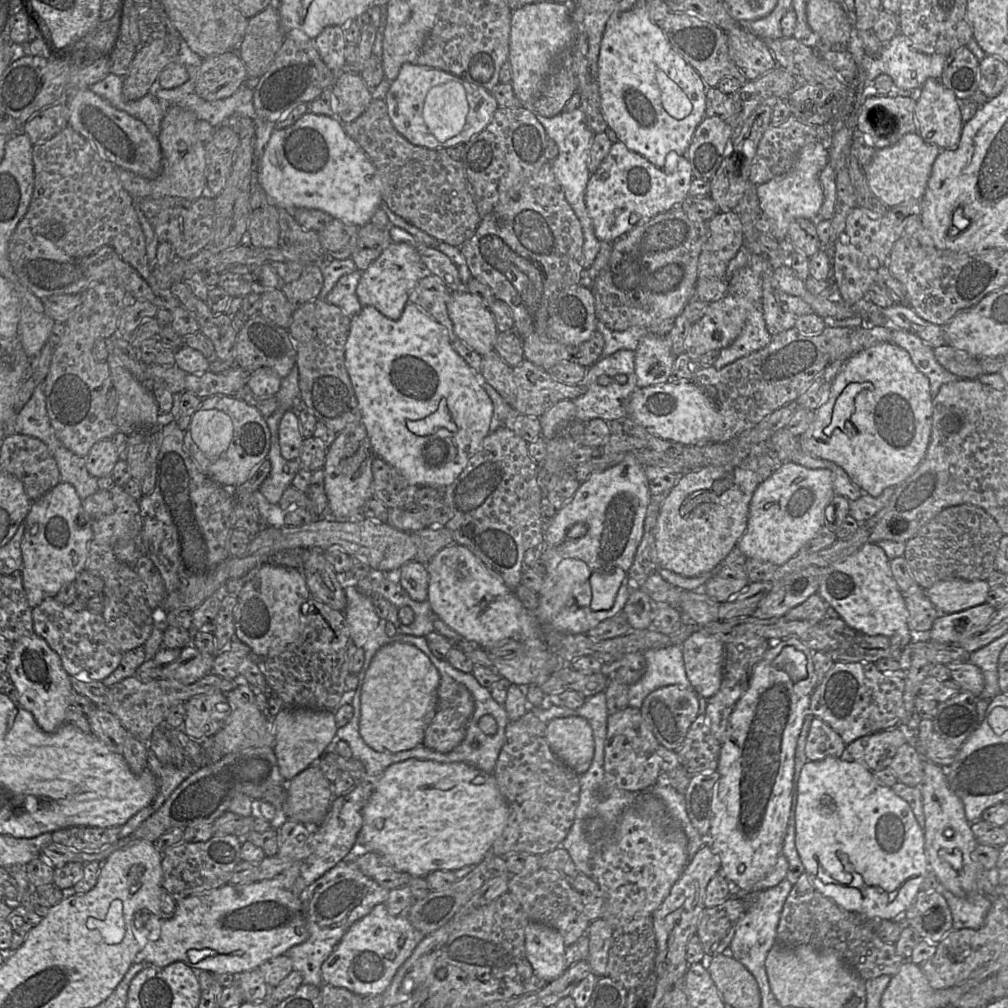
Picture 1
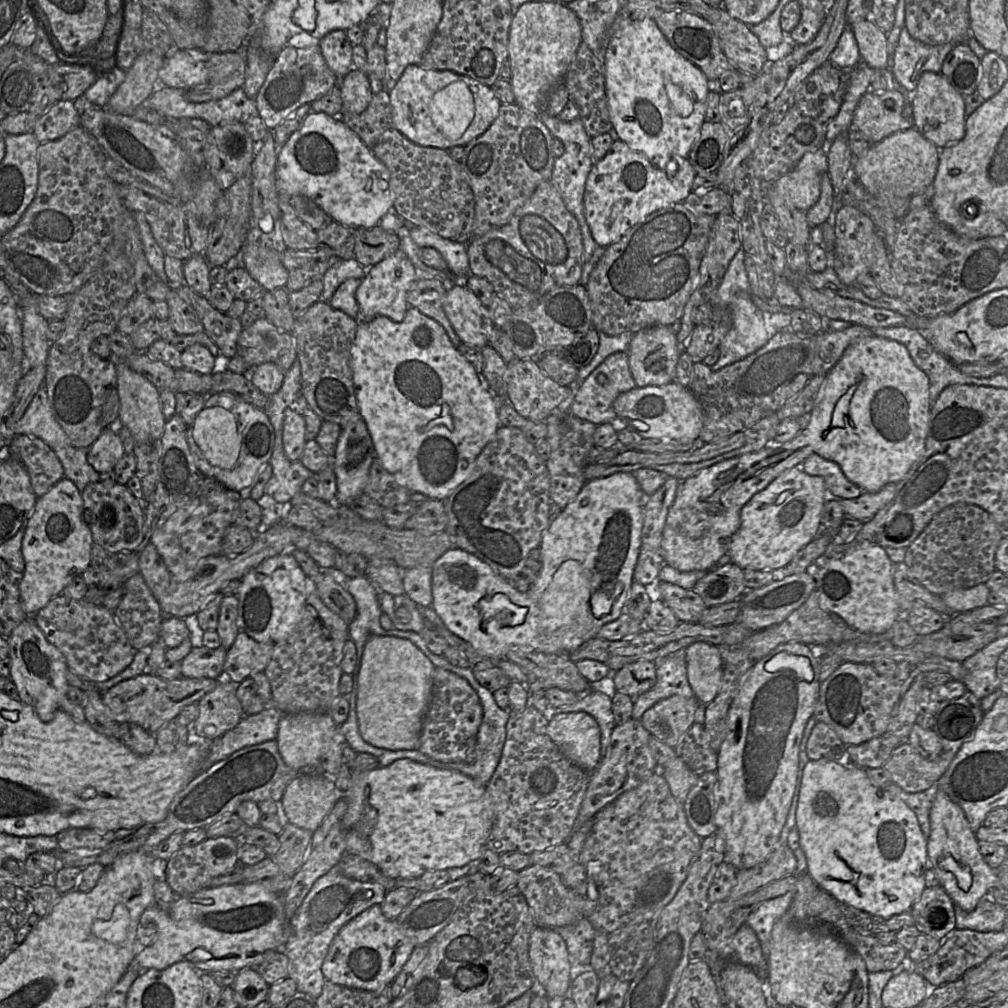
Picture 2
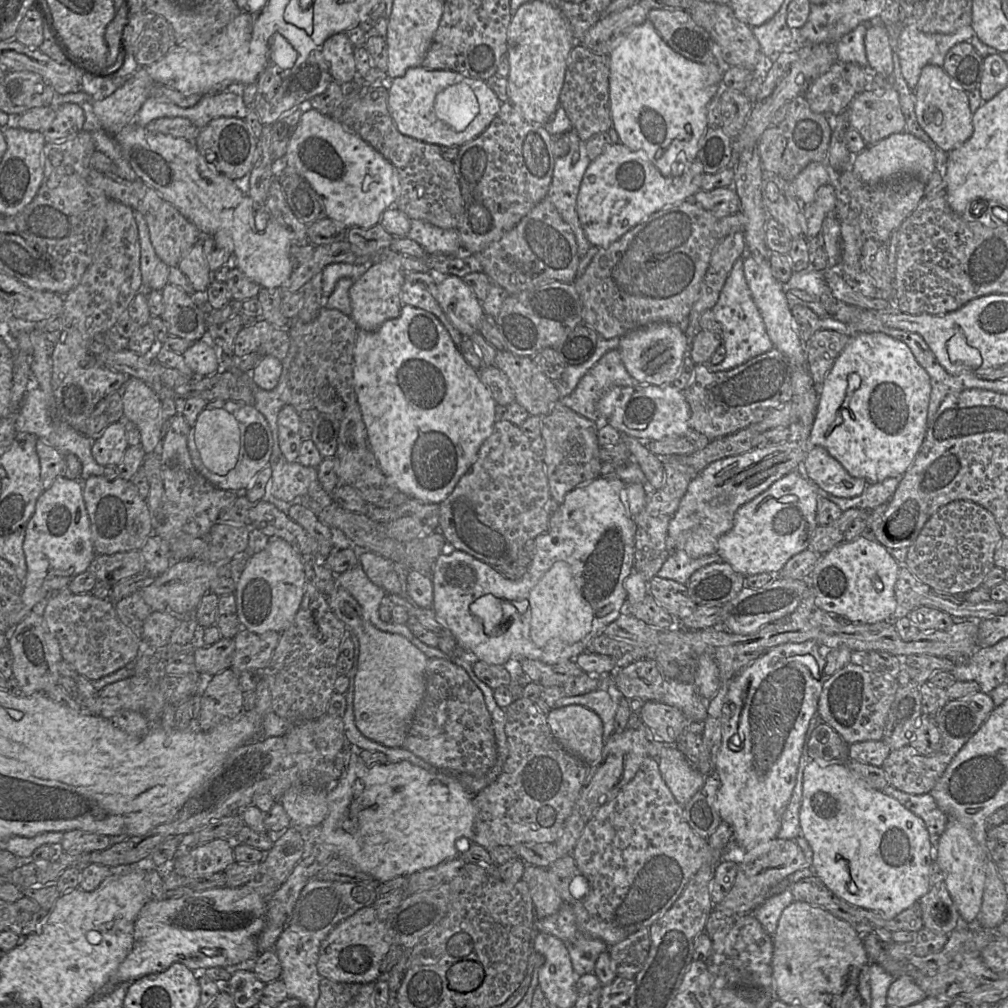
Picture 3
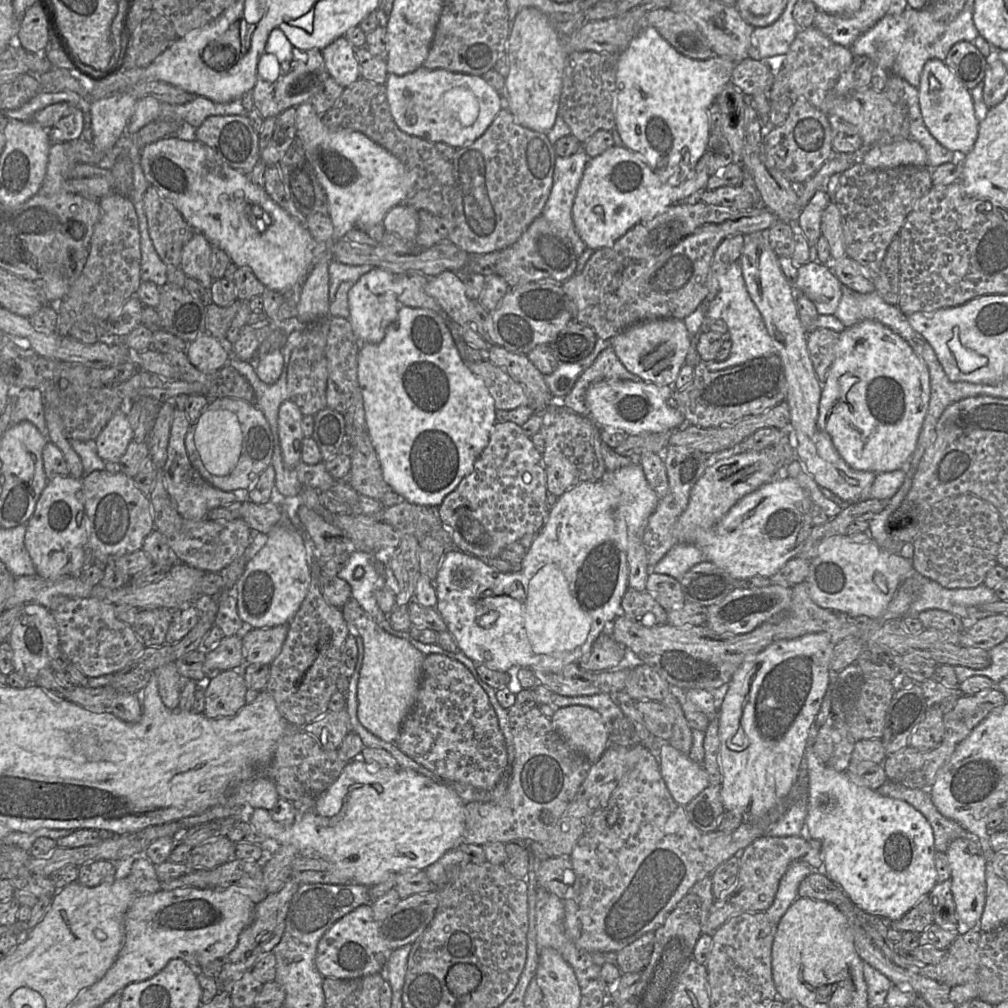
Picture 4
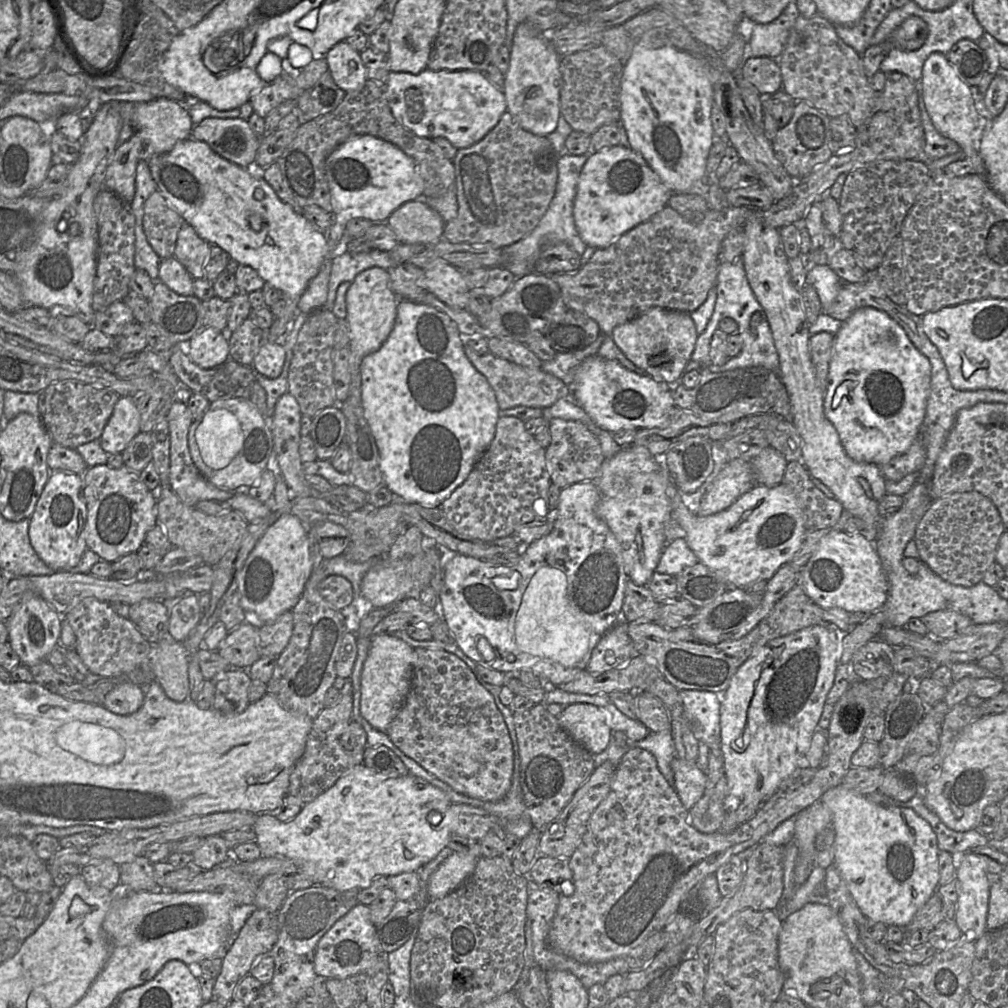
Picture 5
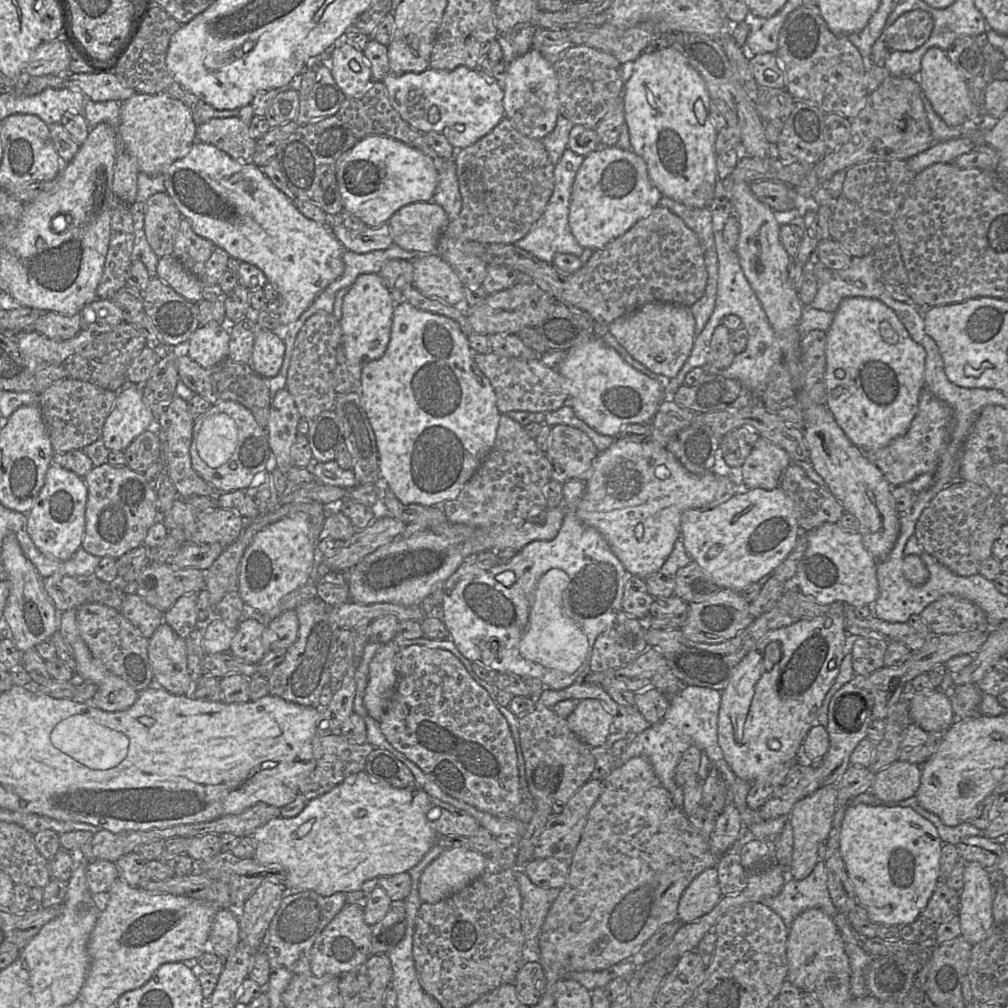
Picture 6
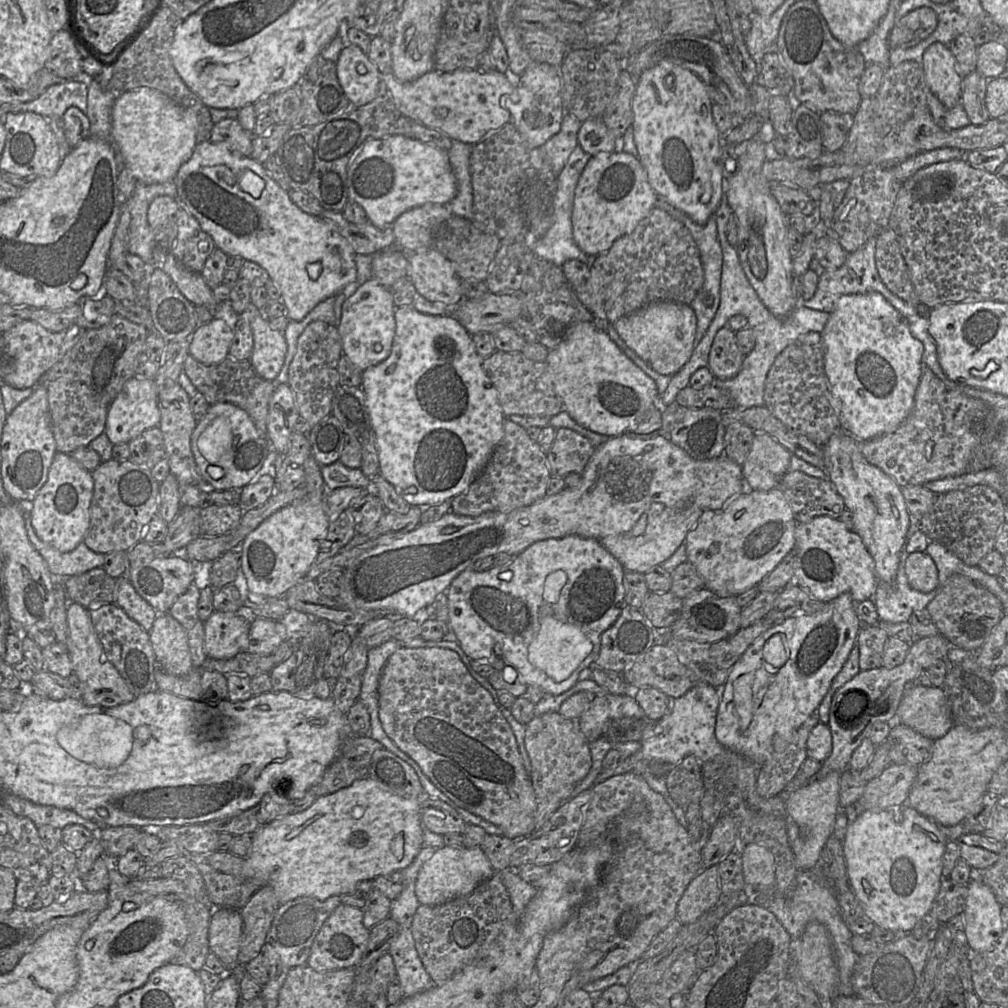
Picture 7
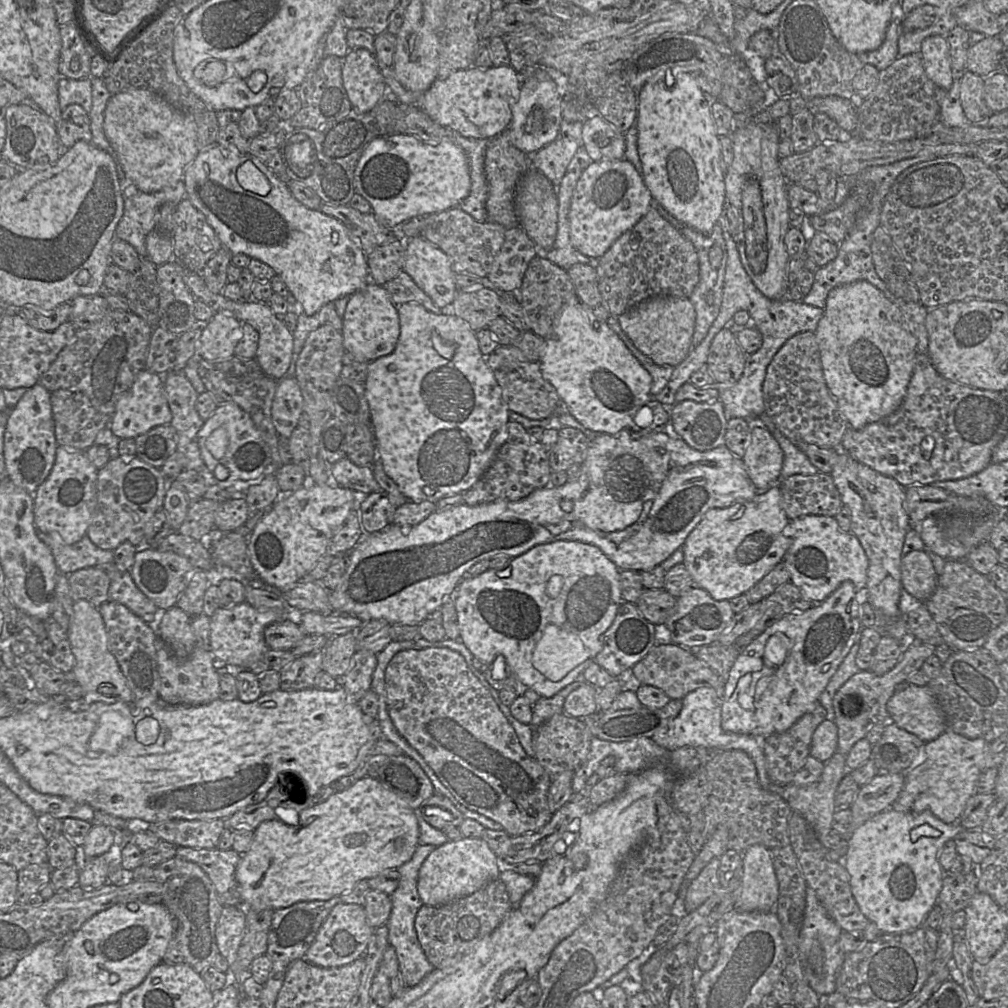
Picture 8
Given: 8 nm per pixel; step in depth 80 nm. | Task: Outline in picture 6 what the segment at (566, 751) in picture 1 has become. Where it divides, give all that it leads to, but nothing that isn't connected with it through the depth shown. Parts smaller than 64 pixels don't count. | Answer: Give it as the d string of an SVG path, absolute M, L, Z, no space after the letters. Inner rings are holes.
M597 699L580 700L566 721L589 748L603 745L612 731L612 718Z

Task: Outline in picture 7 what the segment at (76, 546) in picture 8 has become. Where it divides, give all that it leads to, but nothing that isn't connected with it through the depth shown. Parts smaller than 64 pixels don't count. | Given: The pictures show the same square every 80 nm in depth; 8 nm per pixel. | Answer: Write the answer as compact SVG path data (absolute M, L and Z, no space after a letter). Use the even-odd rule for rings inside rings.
M23 512L27 536L45 560L52 575L53 587L56 580L64 580L69 576L80 575L91 569L102 567L105 554L95 553L82 541L70 552L60 552L51 545L41 541L31 524L30 512Z

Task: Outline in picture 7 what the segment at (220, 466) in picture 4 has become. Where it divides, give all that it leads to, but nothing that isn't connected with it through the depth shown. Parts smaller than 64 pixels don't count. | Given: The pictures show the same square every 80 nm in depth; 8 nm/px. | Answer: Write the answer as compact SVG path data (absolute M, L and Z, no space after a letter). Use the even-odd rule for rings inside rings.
M214 419L198 438L197 446L201 455L210 465L216 465L232 444L232 432L228 421Z

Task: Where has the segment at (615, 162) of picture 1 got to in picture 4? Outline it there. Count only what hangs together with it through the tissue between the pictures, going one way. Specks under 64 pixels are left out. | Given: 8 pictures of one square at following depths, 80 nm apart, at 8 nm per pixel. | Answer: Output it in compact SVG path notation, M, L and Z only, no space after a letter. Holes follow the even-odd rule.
M613 145L600 155L590 158L577 189L572 208L575 228L587 248L597 250L613 244L636 224L649 221L668 207L684 202L690 196L698 196L706 189L708 179L708 154L700 158L695 166L692 177L688 177L677 186L662 181L659 176L645 163L640 154L634 153L624 146Z

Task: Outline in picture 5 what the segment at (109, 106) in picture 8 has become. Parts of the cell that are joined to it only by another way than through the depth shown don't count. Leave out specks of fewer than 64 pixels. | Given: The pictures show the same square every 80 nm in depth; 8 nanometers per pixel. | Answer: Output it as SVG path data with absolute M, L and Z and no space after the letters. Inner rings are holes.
M155 97L151 101L136 103L132 120L135 133L142 140L142 158L146 161L156 155L170 152L176 142L190 138L194 127L187 106L165 97Z

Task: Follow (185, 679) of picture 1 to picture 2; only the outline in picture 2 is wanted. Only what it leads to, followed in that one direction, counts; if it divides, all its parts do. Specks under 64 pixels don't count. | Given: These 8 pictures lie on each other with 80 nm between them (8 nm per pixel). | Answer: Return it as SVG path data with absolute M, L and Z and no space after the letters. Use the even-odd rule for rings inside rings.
M203 645L193 647L181 661L181 676L185 678L214 678L222 679L223 666L227 649L219 646L215 649Z

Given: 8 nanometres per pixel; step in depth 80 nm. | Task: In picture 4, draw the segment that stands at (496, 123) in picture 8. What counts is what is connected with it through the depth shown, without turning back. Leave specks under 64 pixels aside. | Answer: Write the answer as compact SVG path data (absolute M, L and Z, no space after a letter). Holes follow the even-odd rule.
M420 67L403 76L388 73L385 85L390 112L400 130L434 144L444 142L456 149L478 139L504 107L501 95L482 76L446 69Z

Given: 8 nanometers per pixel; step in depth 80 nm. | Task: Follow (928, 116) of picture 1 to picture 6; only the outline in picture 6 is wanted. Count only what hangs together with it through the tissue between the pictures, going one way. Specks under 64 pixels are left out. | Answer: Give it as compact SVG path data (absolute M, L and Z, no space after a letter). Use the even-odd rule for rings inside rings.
M938 47L930 48L922 58L921 71L917 76L917 80L933 110L948 126L958 127L969 120L971 99L968 82L950 61L946 51Z

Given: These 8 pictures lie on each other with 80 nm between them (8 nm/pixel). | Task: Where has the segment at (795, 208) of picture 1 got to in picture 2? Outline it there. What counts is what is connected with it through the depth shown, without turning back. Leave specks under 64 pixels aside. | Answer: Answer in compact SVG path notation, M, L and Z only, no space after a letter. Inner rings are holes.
M824 150L807 152L797 166L772 183L772 188L786 201L807 212L821 193L821 178L828 172L828 157Z

